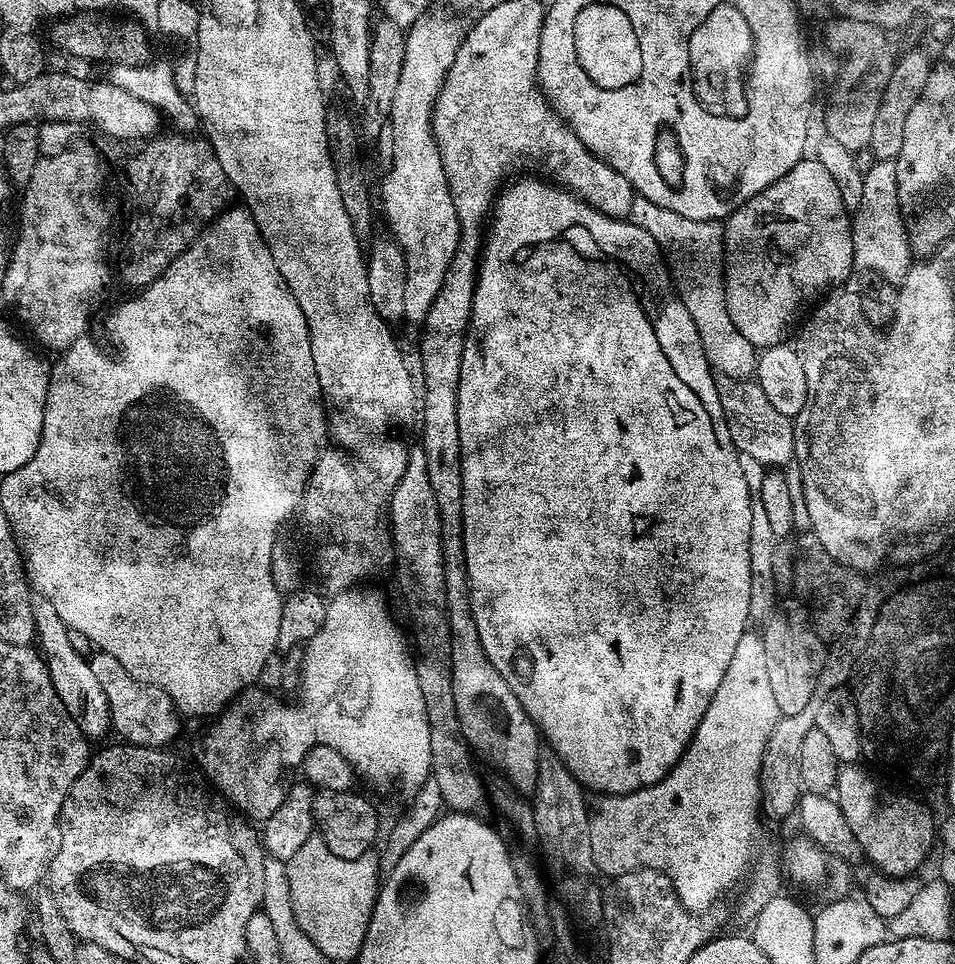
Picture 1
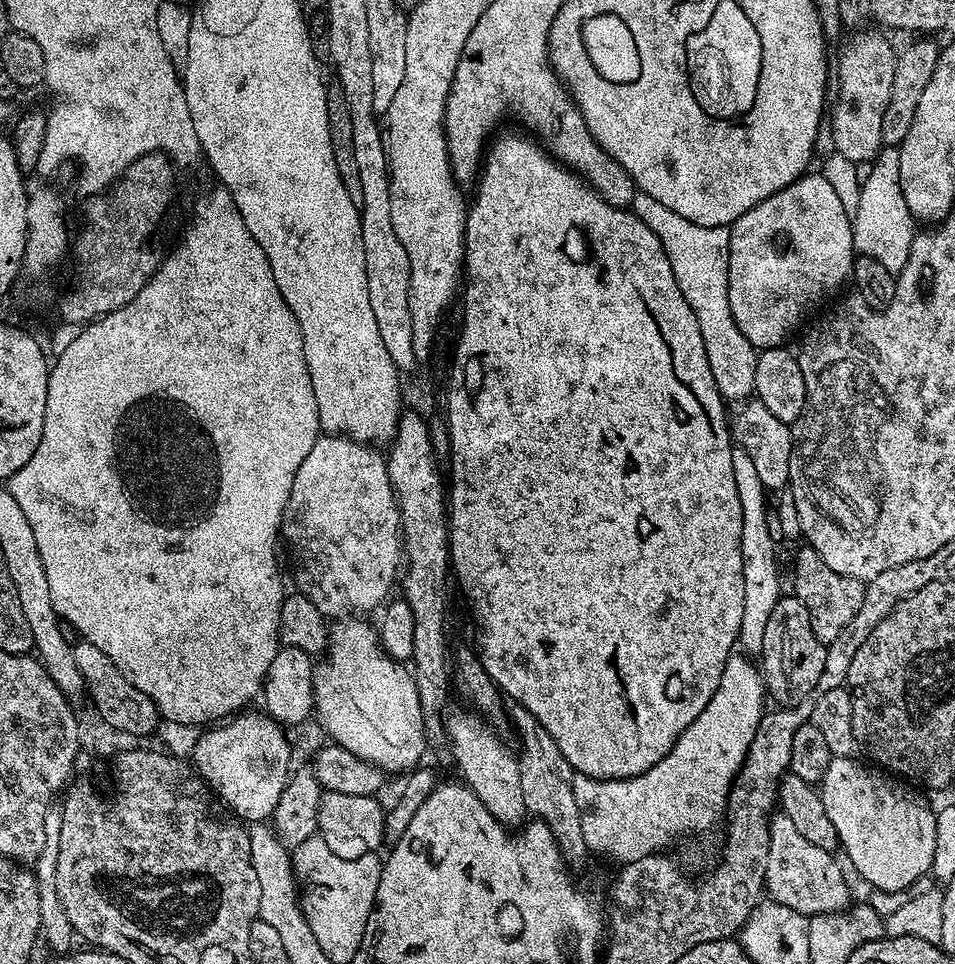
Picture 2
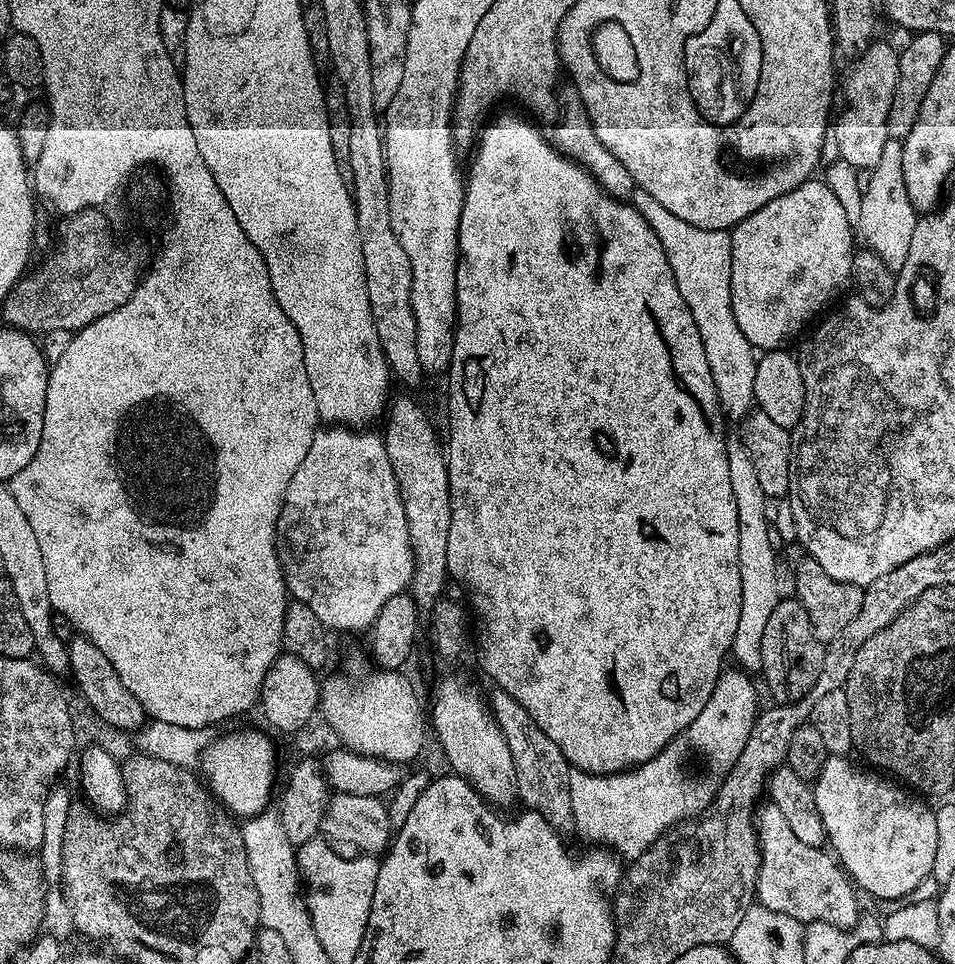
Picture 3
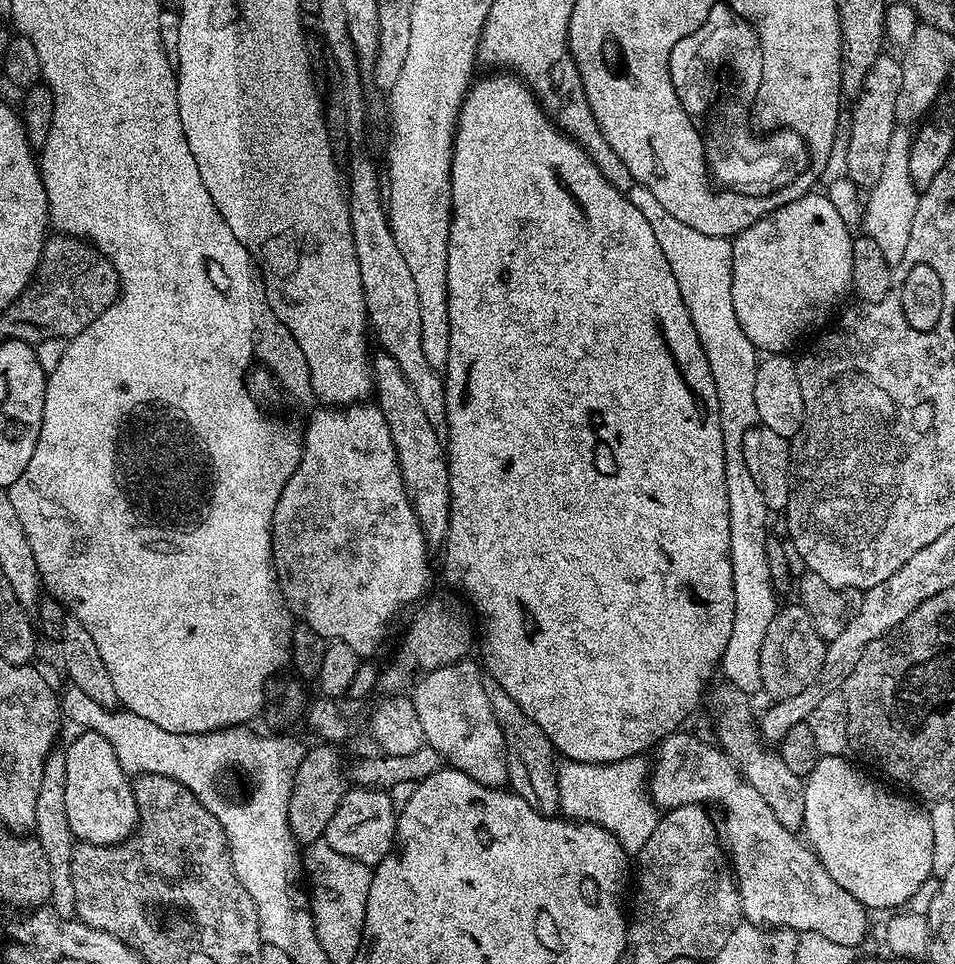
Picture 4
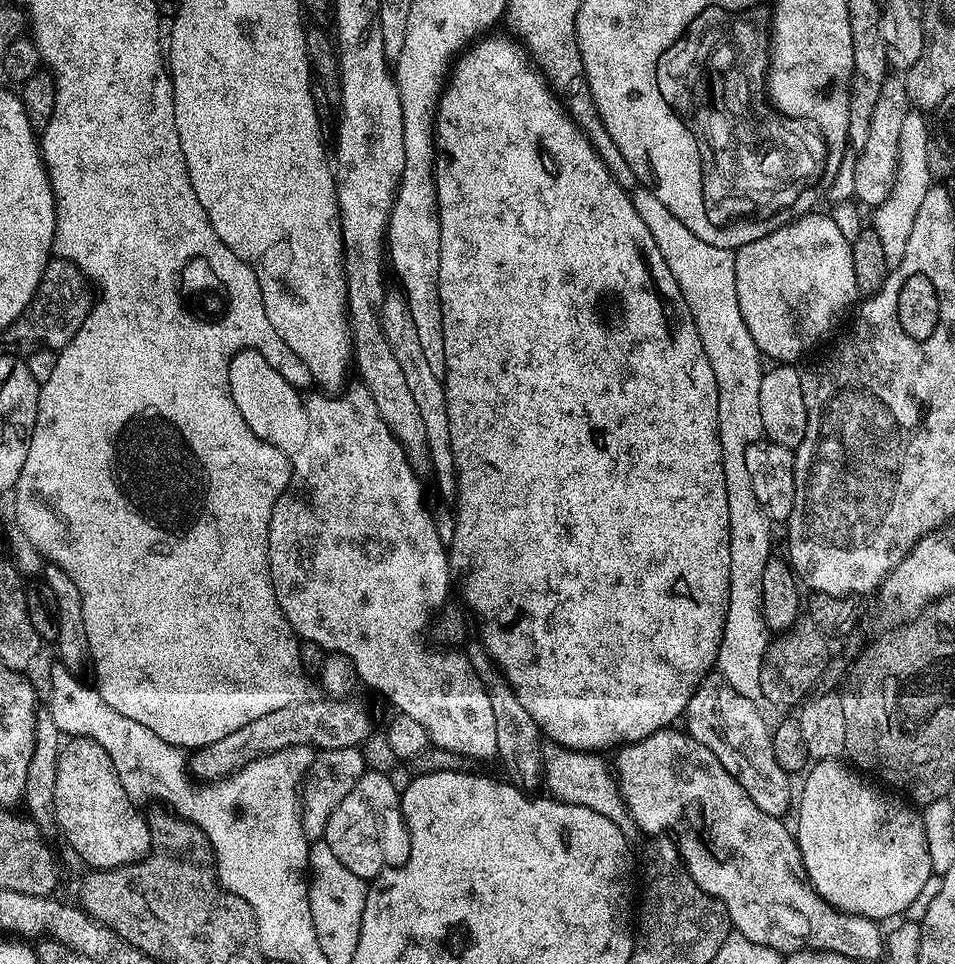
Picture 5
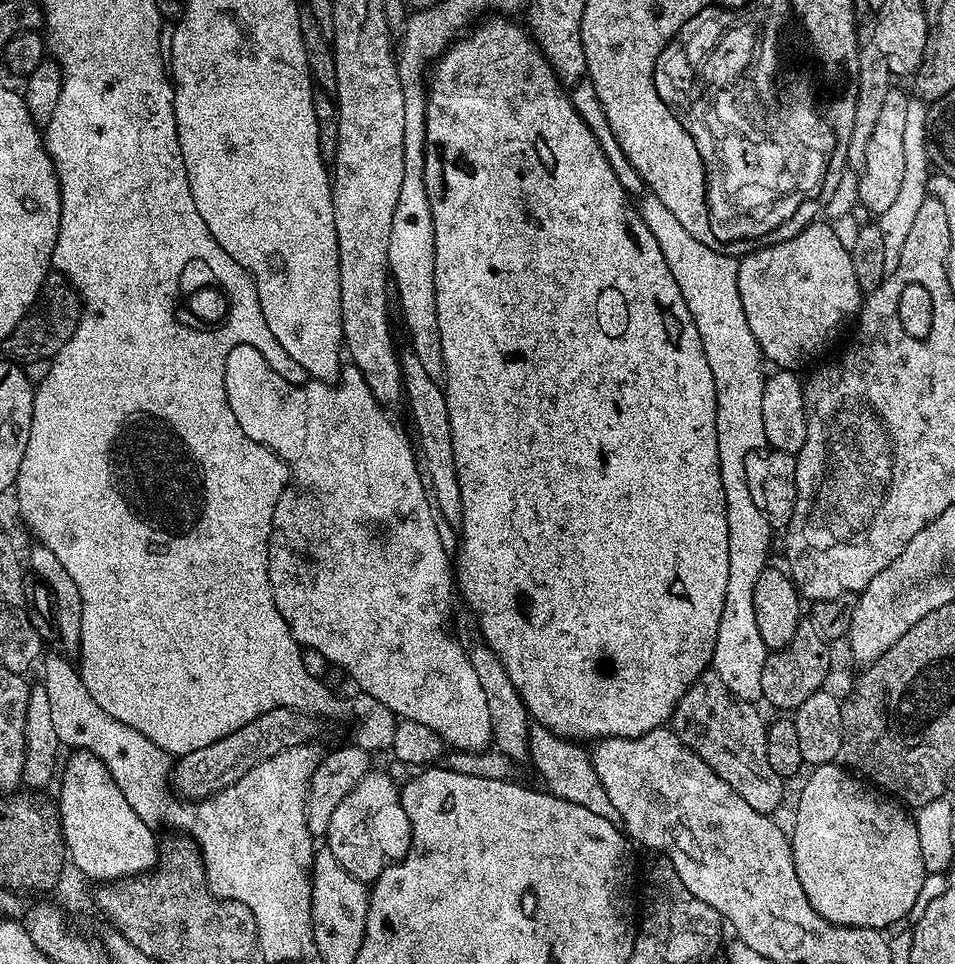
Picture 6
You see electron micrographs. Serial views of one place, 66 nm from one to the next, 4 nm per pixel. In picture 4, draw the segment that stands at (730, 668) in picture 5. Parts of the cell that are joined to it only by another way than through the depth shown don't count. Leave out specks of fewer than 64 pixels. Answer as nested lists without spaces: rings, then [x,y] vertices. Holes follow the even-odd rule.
[[[770,563],[765,564],[732,564],[734,574],[734,627],[730,629],[730,642],[726,642],[724,657],[720,660],[719,667],[722,669],[722,676],[733,684],[737,693],[752,698],[752,695],[763,689],[762,666],[762,638],[766,638],[766,630],[770,627],[770,618],[774,618],[778,601],[776,601],[777,585],[772,583],[770,574]]]

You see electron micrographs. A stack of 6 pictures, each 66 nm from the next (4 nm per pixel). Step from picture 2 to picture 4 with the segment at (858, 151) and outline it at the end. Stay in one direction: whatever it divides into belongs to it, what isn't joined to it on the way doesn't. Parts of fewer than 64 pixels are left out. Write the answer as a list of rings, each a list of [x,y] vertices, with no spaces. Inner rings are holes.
[[[881,54],[866,74],[858,92],[856,109],[852,112],[852,128],[848,132],[847,179],[863,190],[871,190],[878,178],[882,178],[890,134],[894,134],[898,127],[894,106],[898,102],[898,90],[902,90],[902,66],[897,57],[888,55]]]

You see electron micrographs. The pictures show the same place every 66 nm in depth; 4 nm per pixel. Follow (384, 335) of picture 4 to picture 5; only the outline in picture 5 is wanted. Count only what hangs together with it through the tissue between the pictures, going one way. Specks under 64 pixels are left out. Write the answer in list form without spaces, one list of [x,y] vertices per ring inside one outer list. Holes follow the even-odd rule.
[[[385,291],[380,301],[380,325],[386,334],[386,342],[390,342],[390,350],[394,350],[394,358],[398,358],[398,366],[402,366],[402,374],[406,374],[406,382],[412,391],[414,402],[418,405],[418,411],[422,414],[422,423],[426,425],[426,440],[428,442],[428,457],[432,470],[436,470],[436,482],[440,486],[440,492],[448,498],[456,495],[456,463],[450,446],[450,418],[446,410],[446,394],[444,393],[444,381],[441,376],[434,374],[434,369],[426,363],[426,354],[422,351],[422,345],[418,338],[418,326],[414,324],[414,318],[408,309],[408,299],[403,291]]]

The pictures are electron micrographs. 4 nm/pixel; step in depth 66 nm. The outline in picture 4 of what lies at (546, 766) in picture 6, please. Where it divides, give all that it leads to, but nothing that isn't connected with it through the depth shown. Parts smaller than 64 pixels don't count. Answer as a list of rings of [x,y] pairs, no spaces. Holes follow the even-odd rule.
[[[643,755],[632,756],[613,764],[587,764],[561,759],[559,761],[558,796],[559,811],[565,817],[586,824],[602,826],[629,854],[639,854],[646,846],[646,838],[654,834],[658,809],[646,788],[650,768]]]

